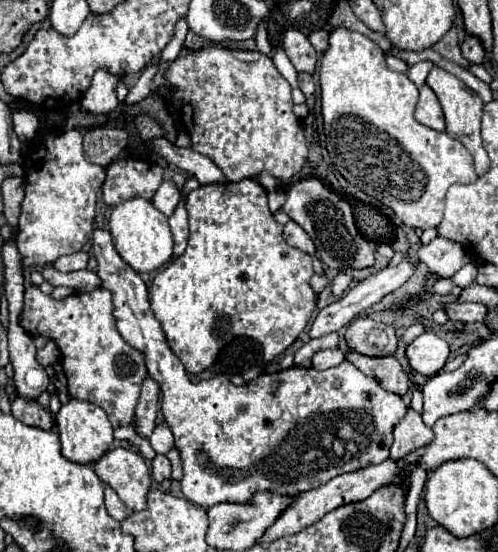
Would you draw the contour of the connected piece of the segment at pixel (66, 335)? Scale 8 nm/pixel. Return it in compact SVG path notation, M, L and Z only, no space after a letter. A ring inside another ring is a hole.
M29 286L25 290L23 328L57 342L71 398L101 406L113 428L131 424L141 384L149 374L145 356L131 348L115 326L113 294L109 290L95 288L91 292L77 292L63 300L53 300L37 286Z

